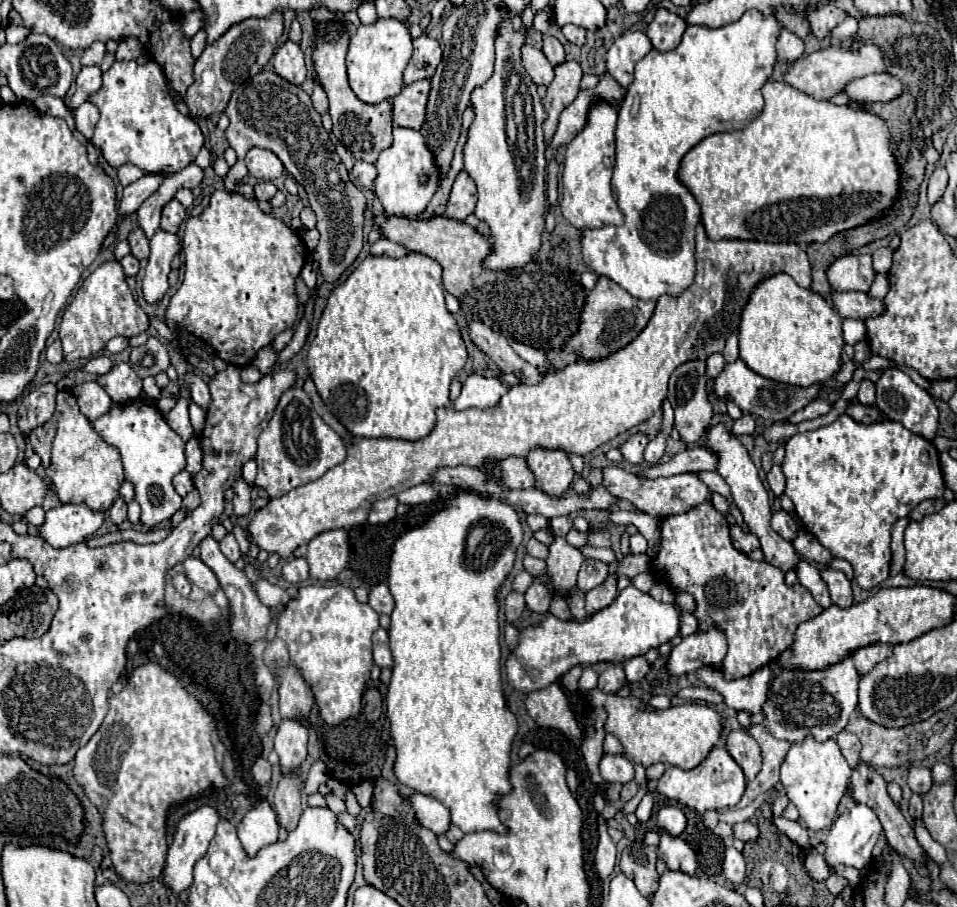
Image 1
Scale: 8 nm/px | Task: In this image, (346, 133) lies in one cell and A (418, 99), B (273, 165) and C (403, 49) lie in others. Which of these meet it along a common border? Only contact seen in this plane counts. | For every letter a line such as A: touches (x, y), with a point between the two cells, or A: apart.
A: touches (392, 113)
B: apart
C: touches (349, 82)

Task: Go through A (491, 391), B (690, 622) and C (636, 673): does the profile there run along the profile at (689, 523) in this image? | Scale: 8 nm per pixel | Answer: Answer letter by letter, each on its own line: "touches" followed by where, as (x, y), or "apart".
A: apart
B: touches (698, 620)
C: apart

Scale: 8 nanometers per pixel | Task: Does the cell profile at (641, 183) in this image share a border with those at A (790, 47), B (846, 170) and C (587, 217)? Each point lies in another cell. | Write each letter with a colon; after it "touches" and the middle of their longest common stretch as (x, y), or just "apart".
A: touches (775, 44)
B: touches (710, 135)
C: touches (610, 181)

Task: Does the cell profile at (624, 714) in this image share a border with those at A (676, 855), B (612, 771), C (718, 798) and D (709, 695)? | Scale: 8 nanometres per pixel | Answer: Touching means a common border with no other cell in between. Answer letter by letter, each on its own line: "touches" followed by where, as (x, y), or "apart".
A: apart
B: touches (629, 759)
C: touches (692, 767)
D: touches (689, 701)

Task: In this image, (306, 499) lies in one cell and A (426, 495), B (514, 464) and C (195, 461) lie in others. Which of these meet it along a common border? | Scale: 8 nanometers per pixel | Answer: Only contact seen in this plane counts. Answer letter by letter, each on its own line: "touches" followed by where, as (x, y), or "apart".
A: touches (411, 487)
B: touches (513, 455)
C: apart

